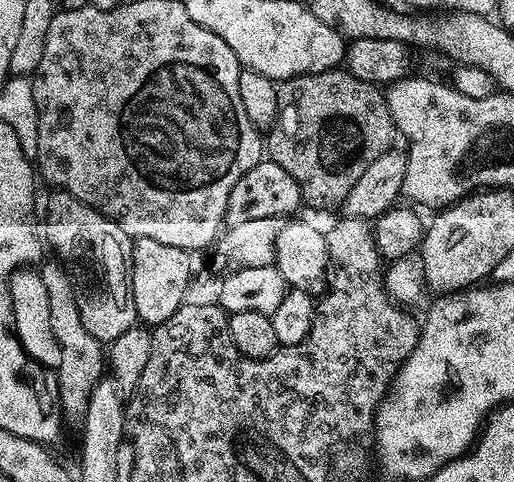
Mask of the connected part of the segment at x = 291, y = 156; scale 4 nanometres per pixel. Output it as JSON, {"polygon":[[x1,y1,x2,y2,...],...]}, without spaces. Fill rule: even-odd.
{"polygon":[[344,67,328,69,322,73,304,73,280,82,277,98,279,111,277,121,267,133,267,153,272,161,279,163,301,192,301,200,313,209,333,209,344,206,351,187,379,155,394,148,395,126,391,119,385,93,378,86,351,75]]}

